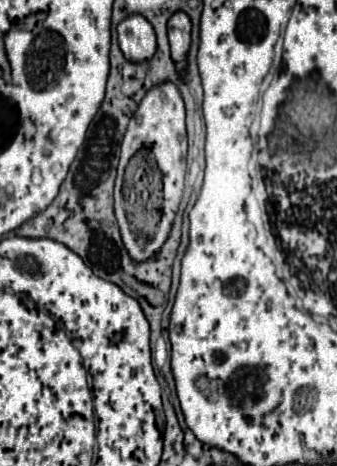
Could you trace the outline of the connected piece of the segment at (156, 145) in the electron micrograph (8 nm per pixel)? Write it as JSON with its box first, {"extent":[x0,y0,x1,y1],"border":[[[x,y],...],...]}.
{"extent":[115,83,187,263],"border":[[[173,83],[157,85],[145,95],[129,121],[121,143],[115,183],[115,217],[123,245],[135,263],[155,257],[171,233],[183,195],[185,157],[187,139],[183,99]]]}

